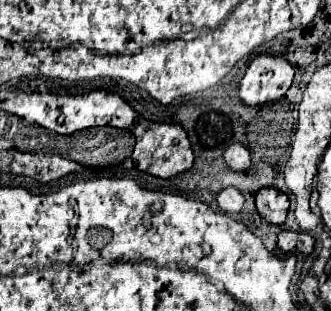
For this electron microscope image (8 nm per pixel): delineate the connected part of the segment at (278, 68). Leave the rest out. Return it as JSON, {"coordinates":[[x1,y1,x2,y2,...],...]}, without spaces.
{"coordinates":[[256,57,240,81,238,95,244,105,264,105,286,95,294,79,294,67,284,57]]}

